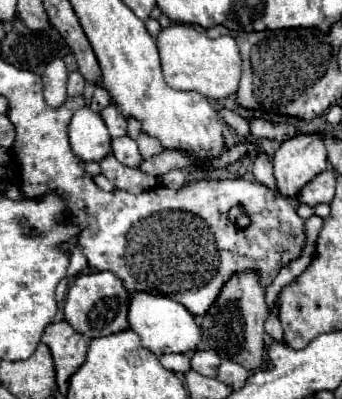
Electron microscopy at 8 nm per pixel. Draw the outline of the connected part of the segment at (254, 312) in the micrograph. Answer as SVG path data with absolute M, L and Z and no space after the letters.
M244 270L244 272L234 274L224 284L216 302L204 314L202 332L208 338L210 348L214 348L222 360L232 360L232 362L246 366L248 370L254 370L264 362L264 348L266 348L264 320L266 316L268 316L268 306L266 306L264 288L260 284L260 274L258 270Z

